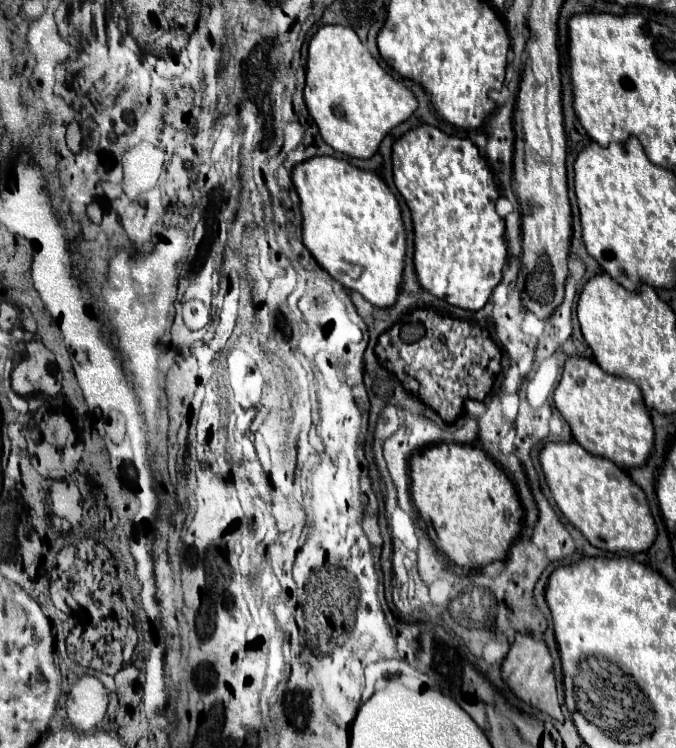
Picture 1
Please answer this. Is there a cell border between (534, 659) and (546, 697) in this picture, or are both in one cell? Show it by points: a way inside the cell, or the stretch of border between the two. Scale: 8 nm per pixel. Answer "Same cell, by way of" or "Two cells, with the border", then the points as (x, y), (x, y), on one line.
Same cell, by way of (535, 680)

